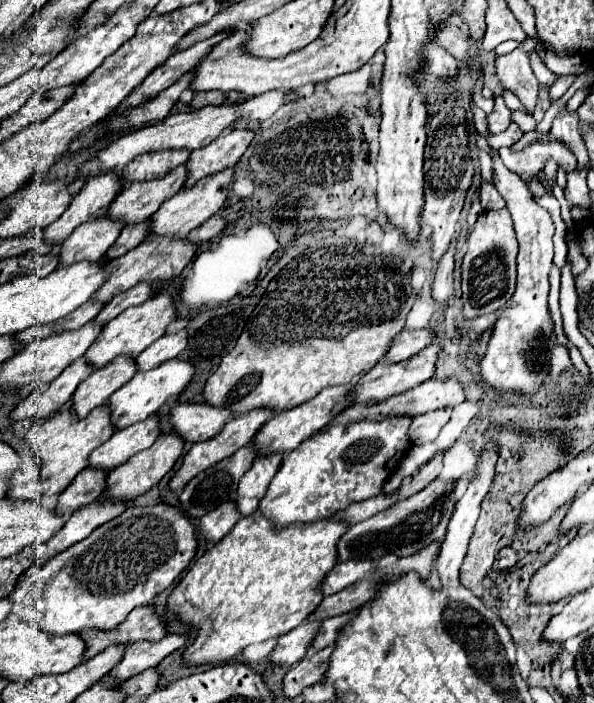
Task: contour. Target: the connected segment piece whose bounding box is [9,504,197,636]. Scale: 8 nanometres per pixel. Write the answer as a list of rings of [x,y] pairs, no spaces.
[[[169,504],[131,506],[115,520],[99,526],[89,538],[59,552],[43,568],[37,568],[35,582],[29,582],[29,574],[23,572],[9,596],[13,602],[11,614],[55,636],[81,632],[83,628],[111,630],[133,608],[151,602],[159,592],[169,588],[195,554],[195,526],[179,508]]]

